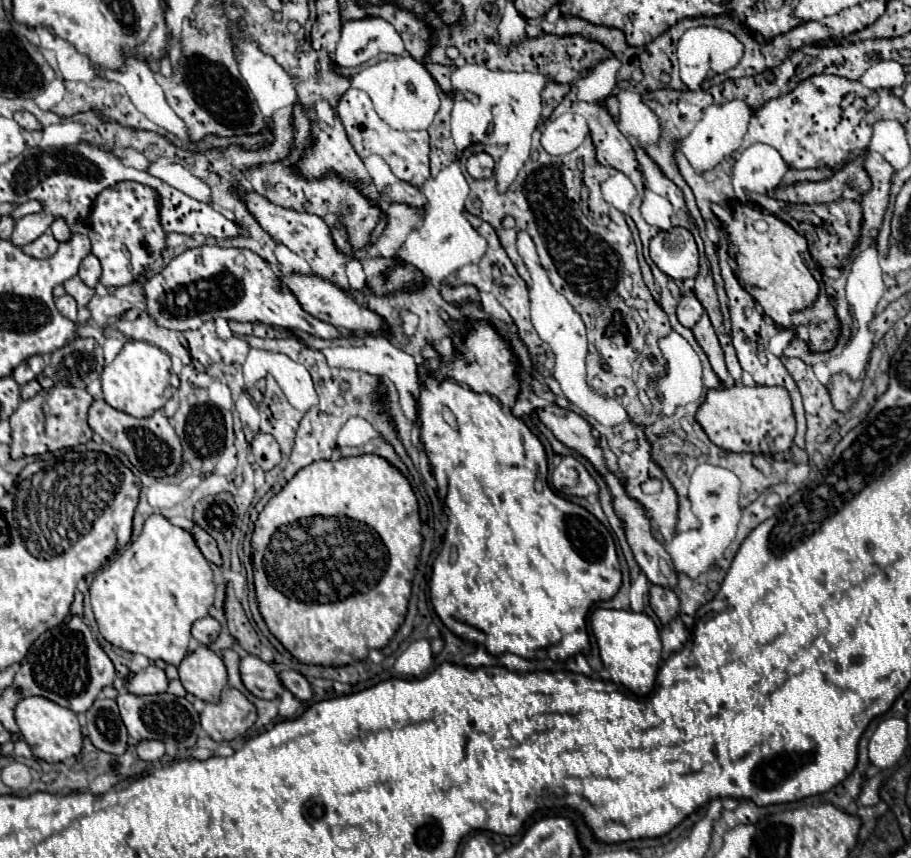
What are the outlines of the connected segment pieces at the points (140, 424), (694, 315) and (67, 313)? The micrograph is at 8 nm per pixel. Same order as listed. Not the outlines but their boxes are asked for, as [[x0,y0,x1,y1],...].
[[89,400,181,476],[677,294,703,328],[55,294,77,322]]

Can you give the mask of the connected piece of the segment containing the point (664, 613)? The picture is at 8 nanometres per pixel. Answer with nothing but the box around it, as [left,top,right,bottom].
[649,586,679,628]

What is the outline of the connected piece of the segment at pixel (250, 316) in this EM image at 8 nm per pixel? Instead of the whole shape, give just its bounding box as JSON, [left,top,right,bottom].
[143,246,341,340]

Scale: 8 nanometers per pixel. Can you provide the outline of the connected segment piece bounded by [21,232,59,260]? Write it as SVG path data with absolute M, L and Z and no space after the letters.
M45 232L41 238L37 238L35 242L31 242L31 244L25 244L21 250L25 252L25 254L29 254L29 256L33 256L33 258L49 258L49 256L53 256L53 252L57 250L57 240L53 238L53 234L51 232Z

